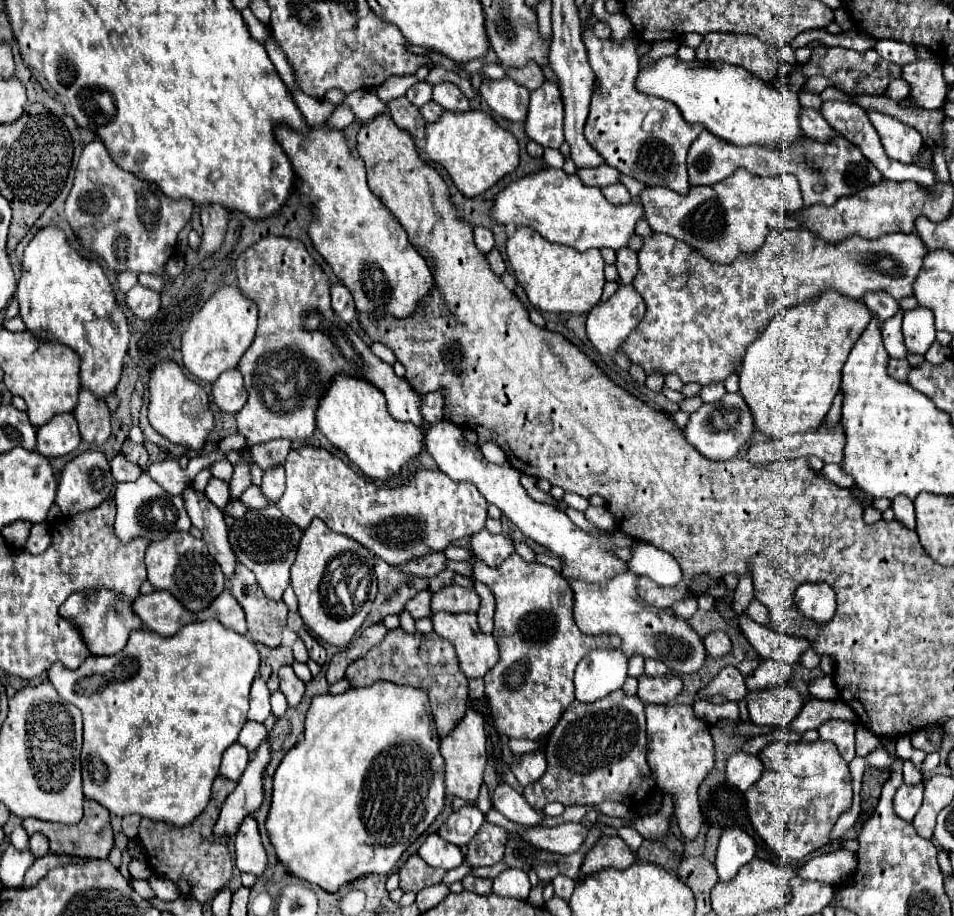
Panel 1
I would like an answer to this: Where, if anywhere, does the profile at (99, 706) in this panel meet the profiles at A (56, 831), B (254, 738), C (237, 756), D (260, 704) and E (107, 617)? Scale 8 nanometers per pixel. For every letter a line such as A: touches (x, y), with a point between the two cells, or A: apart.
A: touches (99, 804)
B: touches (240, 730)
C: touches (222, 754)
D: touches (248, 697)
E: touches (121, 649)

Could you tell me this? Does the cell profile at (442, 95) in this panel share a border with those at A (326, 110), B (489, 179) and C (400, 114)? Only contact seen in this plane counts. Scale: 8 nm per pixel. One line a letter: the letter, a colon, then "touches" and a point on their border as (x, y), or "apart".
A: apart
B: touches (457, 111)
C: apart

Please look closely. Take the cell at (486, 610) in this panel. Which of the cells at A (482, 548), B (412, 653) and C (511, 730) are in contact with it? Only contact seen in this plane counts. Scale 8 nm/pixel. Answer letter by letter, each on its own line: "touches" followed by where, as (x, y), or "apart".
A: apart
B: apart
C: touches (494, 601)

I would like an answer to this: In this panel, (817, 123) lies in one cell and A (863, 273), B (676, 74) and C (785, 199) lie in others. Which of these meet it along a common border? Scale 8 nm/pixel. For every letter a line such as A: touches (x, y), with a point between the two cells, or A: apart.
A: apart
B: touches (798, 122)
C: apart

